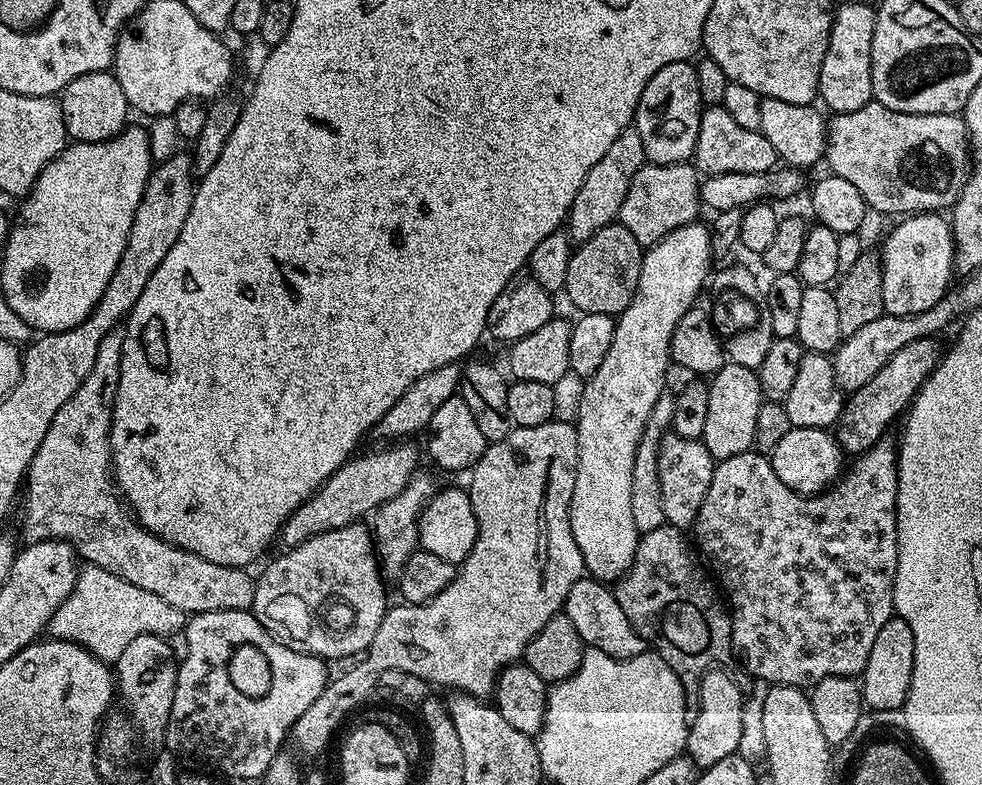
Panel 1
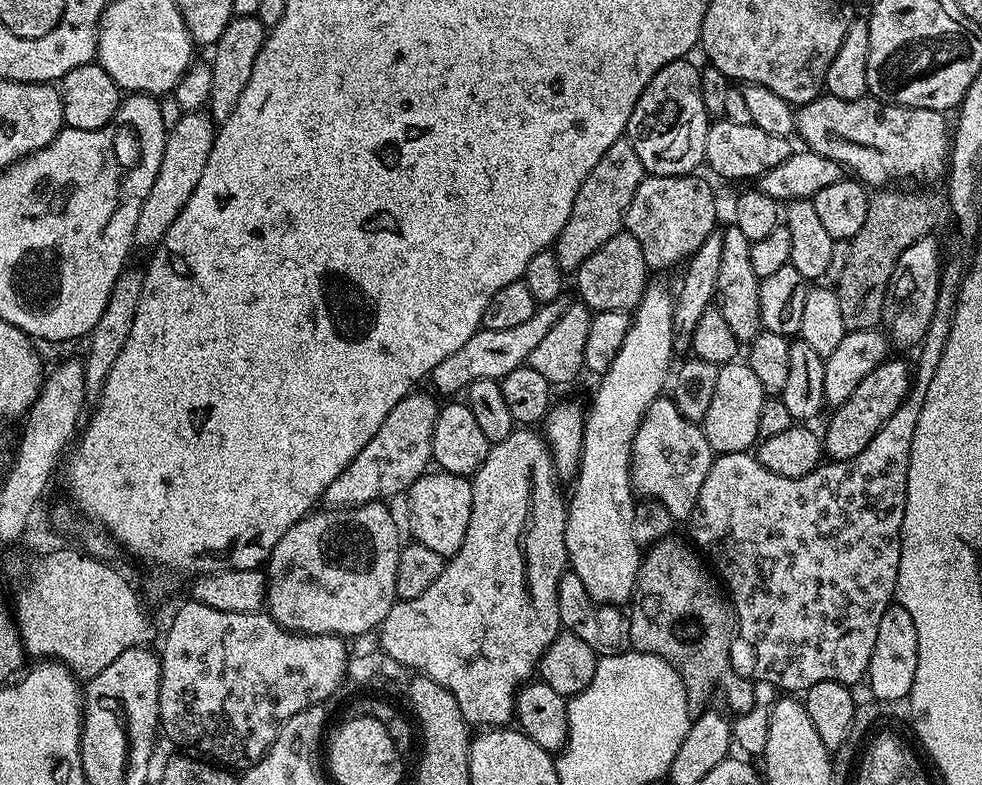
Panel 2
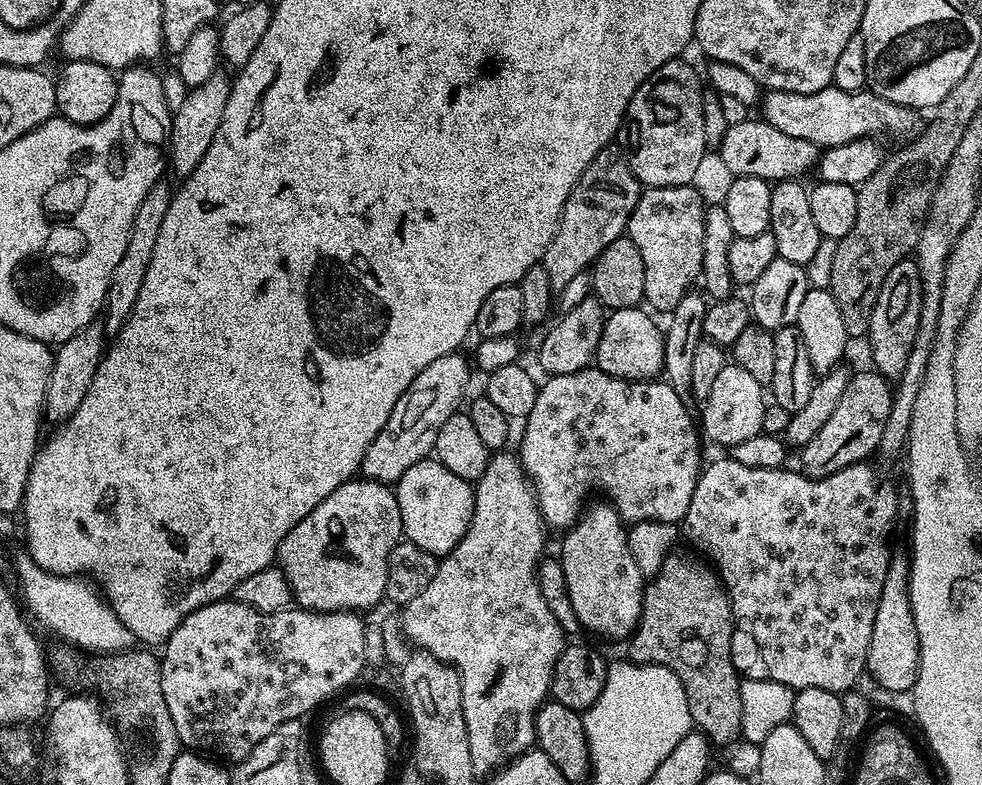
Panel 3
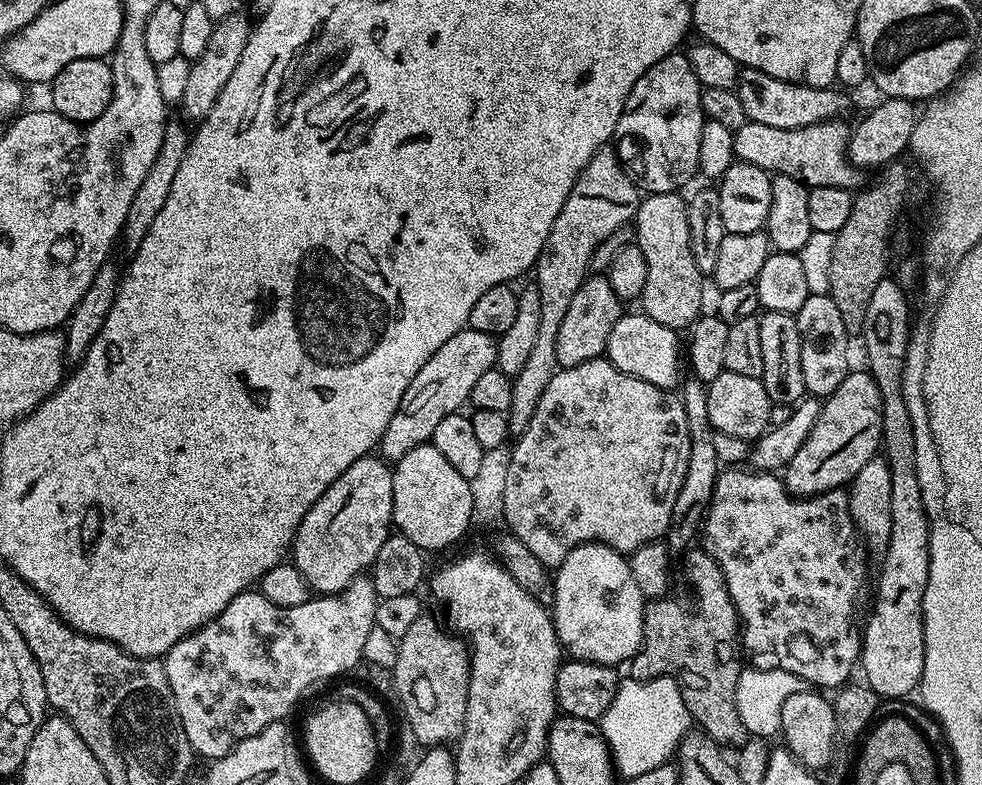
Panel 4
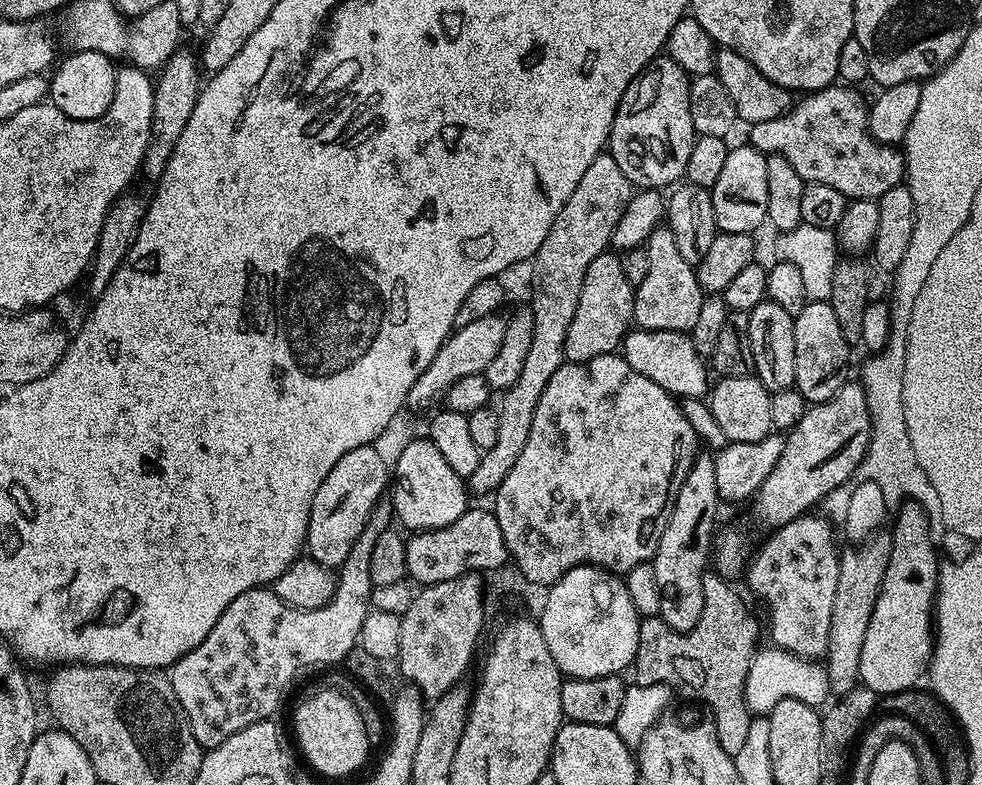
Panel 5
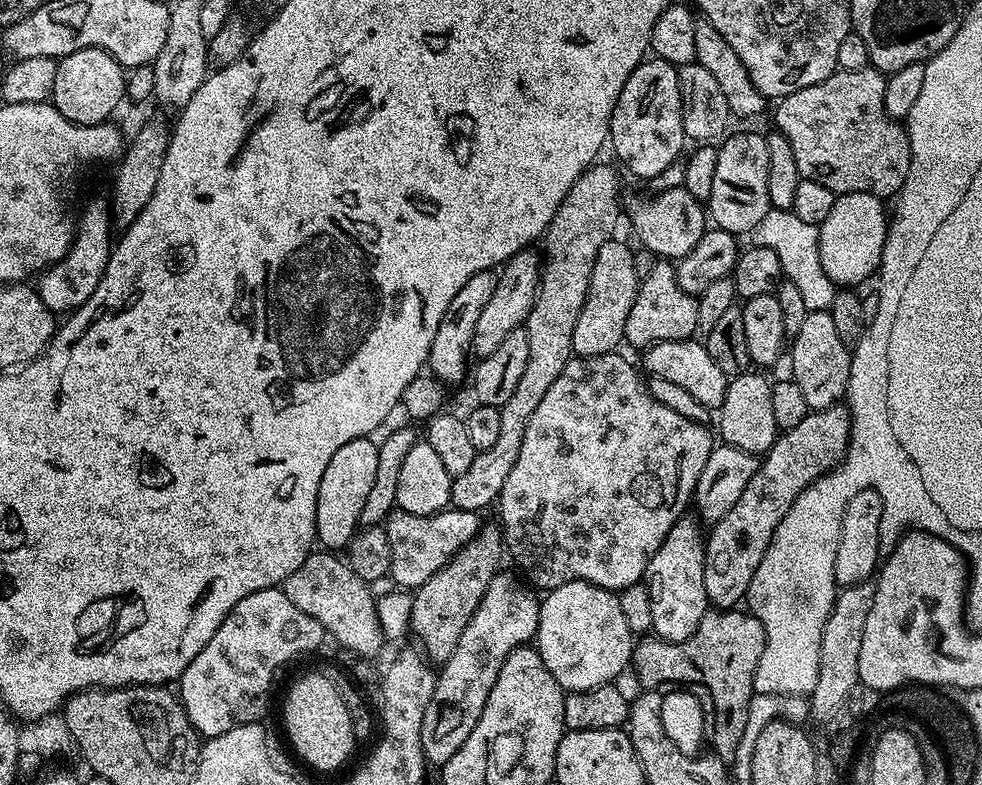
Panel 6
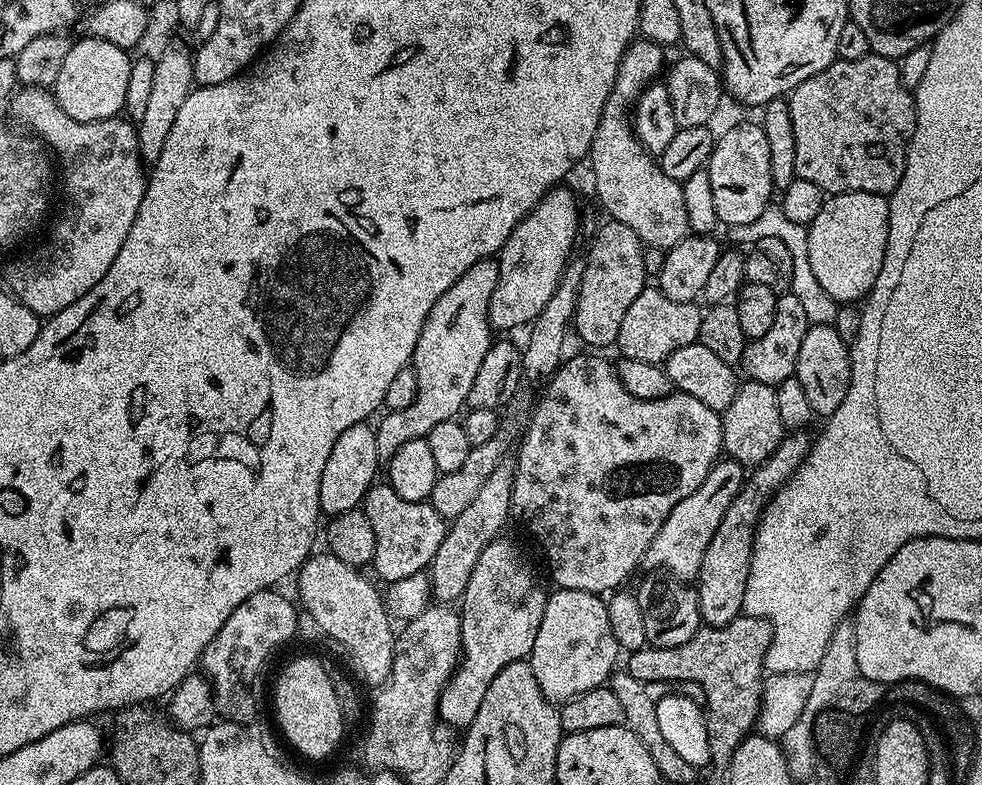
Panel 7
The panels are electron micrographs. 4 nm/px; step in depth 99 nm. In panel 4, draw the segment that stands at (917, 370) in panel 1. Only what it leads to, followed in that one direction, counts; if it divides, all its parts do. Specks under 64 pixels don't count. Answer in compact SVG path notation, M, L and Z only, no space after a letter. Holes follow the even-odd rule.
M867 370L849 371L848 376L842 378L842 386L821 403L818 422L806 442L802 442L802 450L798 450L783 469L785 488L793 497L803 498L851 485L858 470L881 451L881 434L882 398L874 378Z

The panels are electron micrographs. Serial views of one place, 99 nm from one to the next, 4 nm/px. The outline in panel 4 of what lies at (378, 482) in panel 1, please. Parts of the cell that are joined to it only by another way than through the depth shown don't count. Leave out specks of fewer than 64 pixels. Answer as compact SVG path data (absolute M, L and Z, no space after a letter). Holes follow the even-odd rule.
M464 328L454 338L447 340L414 374L414 382L402 394L402 402L390 418L390 426L382 434L378 452L385 461L395 462L403 458L414 446L427 444L434 434L434 426L446 418L446 414L461 411L469 403L474 386L486 370L496 367L497 337L491 332L479 332L473 328Z

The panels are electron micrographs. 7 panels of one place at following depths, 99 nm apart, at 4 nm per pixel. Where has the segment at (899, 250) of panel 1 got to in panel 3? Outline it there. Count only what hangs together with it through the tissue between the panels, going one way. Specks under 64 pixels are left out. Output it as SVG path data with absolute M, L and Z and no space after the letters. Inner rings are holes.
M905 258L886 274L886 282L882 282L882 290L878 290L878 302L874 302L874 310L870 314L870 326L866 343L872 351L871 367L889 382L899 380L902 370L906 370L906 358L910 358L910 350L914 350L914 338L918 335L918 318L922 318L922 282L918 278L918 266L915 259Z

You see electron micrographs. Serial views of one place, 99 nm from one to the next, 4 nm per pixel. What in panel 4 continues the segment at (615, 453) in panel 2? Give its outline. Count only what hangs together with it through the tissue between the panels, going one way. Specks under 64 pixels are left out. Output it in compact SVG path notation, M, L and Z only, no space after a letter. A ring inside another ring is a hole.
M579 544L560 563L554 572L554 598L550 605L550 615L554 622L556 637L561 649L571 659L585 660L591 664L610 664L631 661L644 641L644 606L646 597L638 590L634 574L630 570L625 553L615 552L605 544Z

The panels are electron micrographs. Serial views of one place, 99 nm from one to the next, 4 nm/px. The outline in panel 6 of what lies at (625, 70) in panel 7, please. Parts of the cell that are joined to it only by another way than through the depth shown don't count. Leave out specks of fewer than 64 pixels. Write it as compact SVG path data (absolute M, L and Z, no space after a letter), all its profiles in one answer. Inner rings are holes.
M671 188L665 192L656 192L653 200L640 200L632 208L632 228L643 247L648 248L657 258L663 258L669 262L681 260L694 246L698 246L698 238L706 230L706 208L701 201L694 198L694 194L682 188Z

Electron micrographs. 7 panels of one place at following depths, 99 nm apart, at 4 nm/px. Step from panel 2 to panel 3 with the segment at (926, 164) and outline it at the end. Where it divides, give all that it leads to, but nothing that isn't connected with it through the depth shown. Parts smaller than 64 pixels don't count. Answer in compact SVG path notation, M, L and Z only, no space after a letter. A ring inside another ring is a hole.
M833 86L818 90L814 94L794 94L786 90L765 91L762 96L763 108L762 118L767 124L790 134L790 138L814 142L824 150L837 148L851 140L861 140L864 136L912 138L922 128L922 116L917 109L886 102L886 98L867 90L851 92L838 90Z

